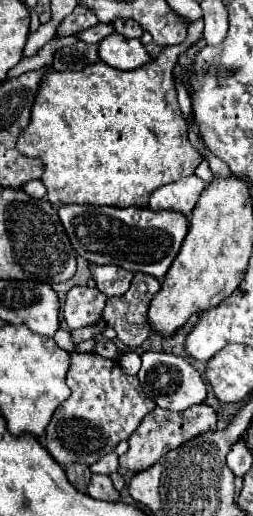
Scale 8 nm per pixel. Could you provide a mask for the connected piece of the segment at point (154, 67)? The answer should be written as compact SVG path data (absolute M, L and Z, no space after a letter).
M196 21L188 27L188 37L186 41L182 41L180 45L174 45L174 47L164 47L162 53L152 59L150 63L146 63L144 67L138 67L136 71L118 71L114 67L108 67L106 63L102 61L96 61L88 67L84 67L82 71L46 71L44 77L42 77L42 83L38 87L38 95L36 95L36 101L32 105L32 119L28 123L28 127L20 133L18 137L18 149L28 155L28 157L36 157L44 163L44 175L40 177L40 181L46 185L46 201L52 203L54 207L62 207L62 205L68 205L68 203L78 203L78 205L112 205L112 207L148 207L146 201L150 197L150 193L162 185L168 185L168 183L174 183L182 177L188 177L188 175L194 175L194 169L202 163L202 155L198 153L198 149L190 143L188 139L188 127L186 127L186 121L180 113L180 107L178 107L178 99L176 99L176 87L174 87L174 77L172 77L172 69L178 61L178 57L186 51L186 47L192 47L200 35L202 35L202 29L204 29L204 21Z

